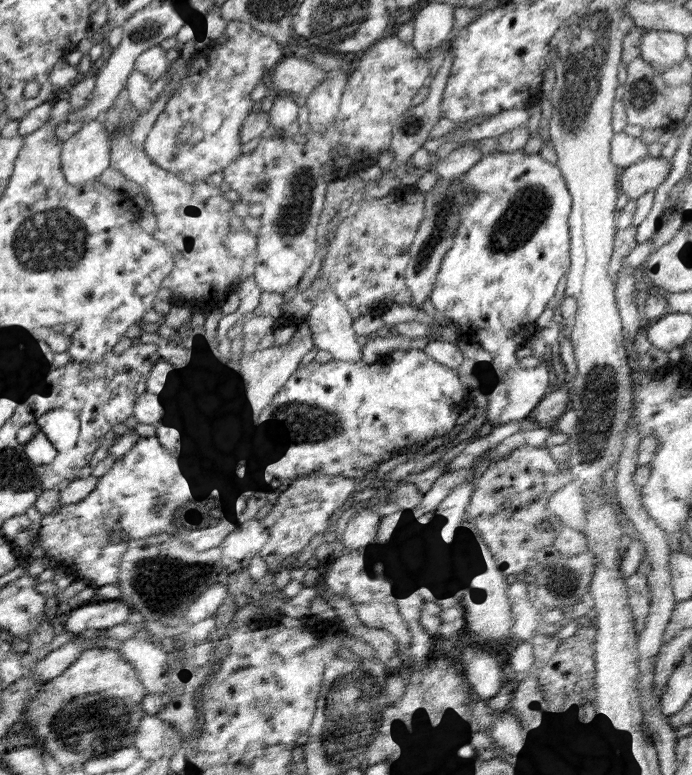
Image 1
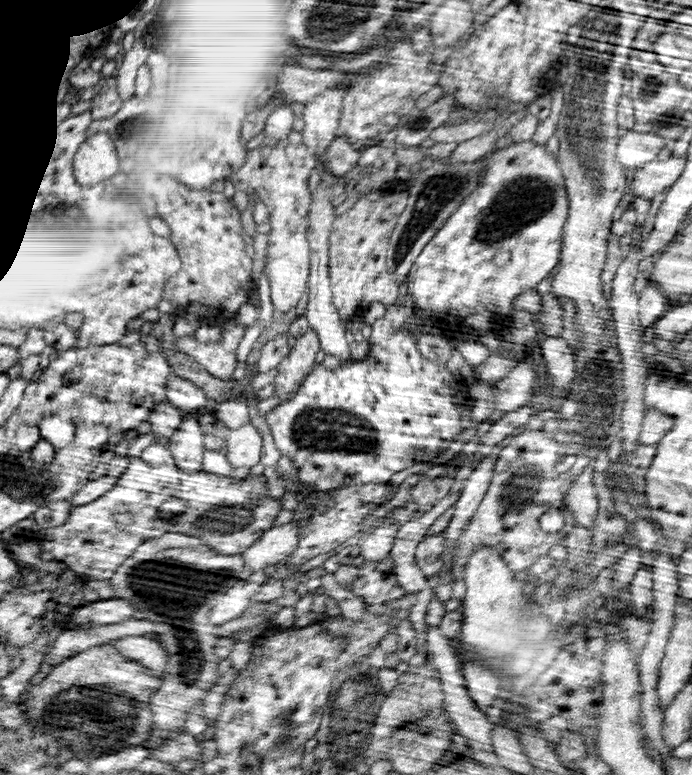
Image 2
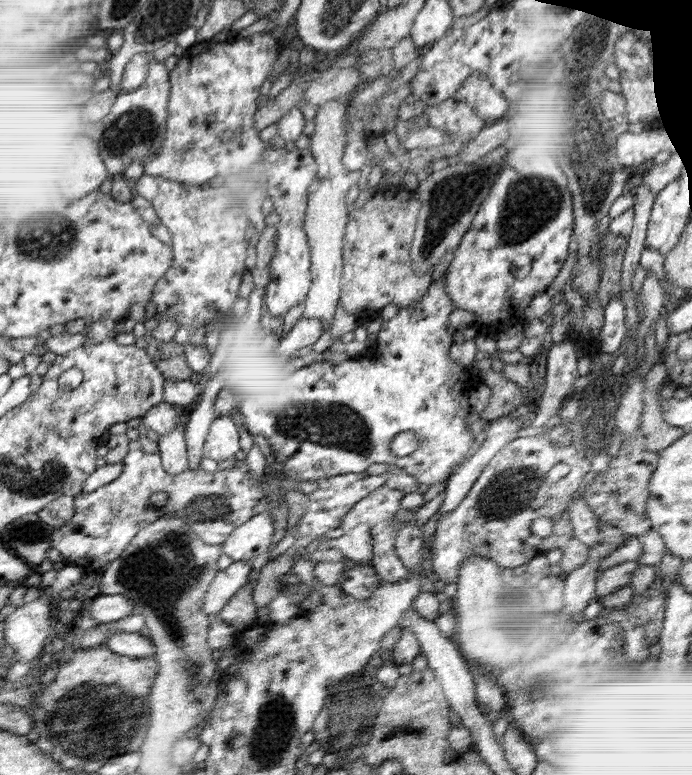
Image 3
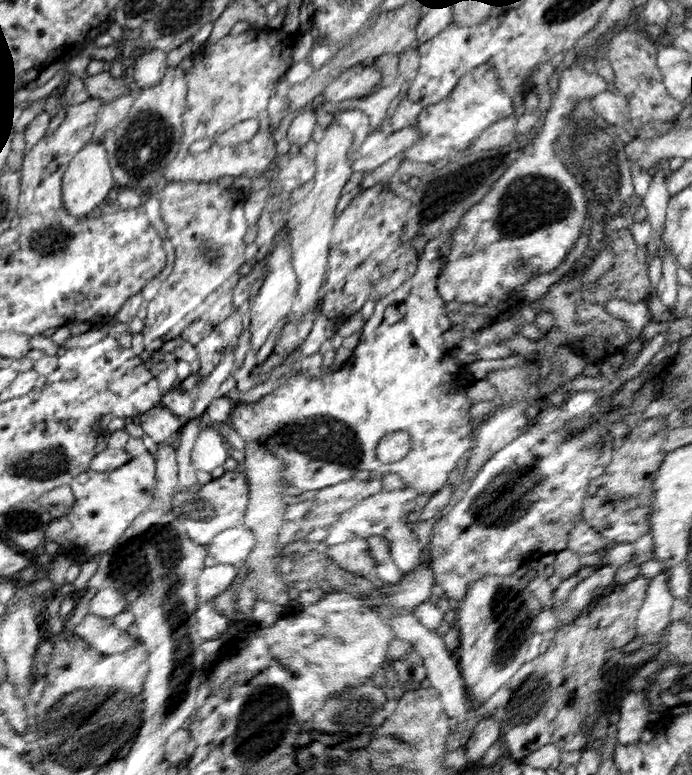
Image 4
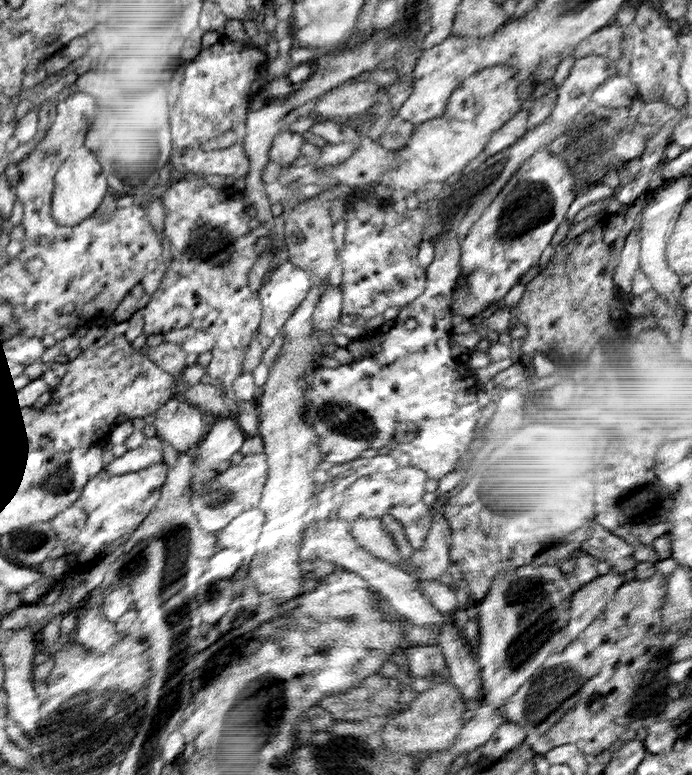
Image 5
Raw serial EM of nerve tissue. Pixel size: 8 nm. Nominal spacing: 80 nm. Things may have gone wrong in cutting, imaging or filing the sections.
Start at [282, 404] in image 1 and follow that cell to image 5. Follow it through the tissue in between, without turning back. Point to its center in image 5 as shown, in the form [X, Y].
[414, 379]

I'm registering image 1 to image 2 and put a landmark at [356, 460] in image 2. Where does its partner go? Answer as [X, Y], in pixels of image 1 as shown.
[334, 453]

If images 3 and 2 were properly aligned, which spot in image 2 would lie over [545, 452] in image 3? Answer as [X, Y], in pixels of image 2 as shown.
[550, 443]

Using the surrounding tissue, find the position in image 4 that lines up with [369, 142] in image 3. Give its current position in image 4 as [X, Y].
[368, 140]

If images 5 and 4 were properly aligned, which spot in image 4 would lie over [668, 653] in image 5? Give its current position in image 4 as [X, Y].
[642, 650]

